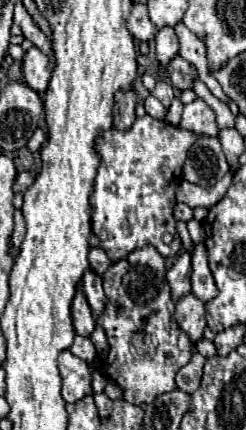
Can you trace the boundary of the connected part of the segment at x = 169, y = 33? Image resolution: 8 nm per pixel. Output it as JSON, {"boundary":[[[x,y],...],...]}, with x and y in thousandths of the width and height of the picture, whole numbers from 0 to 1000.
{"boundary":[[[650,65],[634,79],[634,135],[650,144],[659,172],[675,177],[675,144],[724,126],[732,98],[707,65]]]}

